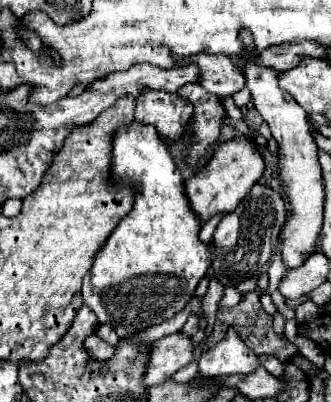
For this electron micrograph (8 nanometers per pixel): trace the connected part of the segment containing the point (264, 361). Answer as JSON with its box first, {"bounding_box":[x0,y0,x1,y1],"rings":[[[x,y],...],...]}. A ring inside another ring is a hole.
{"bounding_box":[258,356,284,378],"rings":[[[258,356],[258,360],[260,360],[260,366],[266,368],[272,376],[280,378],[284,374],[284,362],[280,362],[280,360],[272,358],[272,356]]]}

